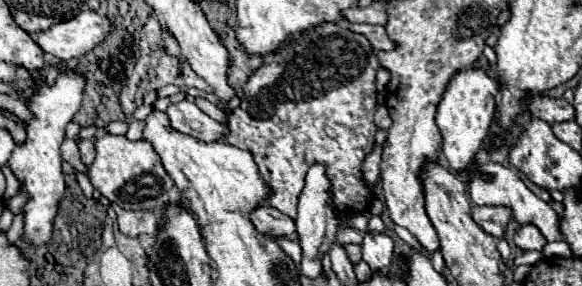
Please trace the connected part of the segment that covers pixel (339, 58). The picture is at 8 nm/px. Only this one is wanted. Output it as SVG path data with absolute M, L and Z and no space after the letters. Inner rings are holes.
M326 22L292 38L282 50L266 58L264 64L246 80L242 86L244 94L240 106L226 114L226 120L222 122L230 130L222 142L250 150L258 166L258 174L262 174L266 186L274 190L274 194L266 198L272 208L294 218L298 194L302 194L306 180L306 170L318 162L326 166L332 202L340 216L354 216L368 210L372 202L372 190L362 182L362 162L374 148L374 134L378 130L372 122L376 110L374 80L378 68L378 58L362 34L354 34L348 28Z

